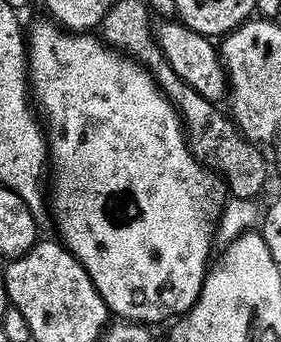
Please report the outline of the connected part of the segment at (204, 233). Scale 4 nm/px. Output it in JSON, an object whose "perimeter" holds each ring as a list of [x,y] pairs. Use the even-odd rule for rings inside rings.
{"perimeter":[[[53,21],[38,23],[28,31],[28,78],[32,88],[33,98],[44,116],[45,126],[48,128],[48,142],[50,144],[49,162],[52,164],[52,179],[54,175],[54,195],[52,191],[52,211],[58,222],[61,242],[84,265],[88,277],[96,285],[100,297],[104,297],[106,308],[111,316],[126,319],[129,323],[166,323],[188,315],[198,304],[202,290],[206,284],[206,276],[212,266],[210,249],[216,239],[216,228],[220,223],[220,216],[228,202],[228,191],[221,178],[213,171],[207,171],[199,163],[197,157],[190,152],[186,143],[186,129],[182,126],[182,116],[179,115],[174,103],[159,87],[154,76],[128,55],[115,51],[113,47],[102,42],[94,33],[75,33],[67,31]]]}

